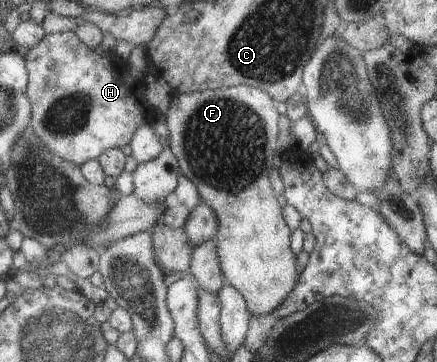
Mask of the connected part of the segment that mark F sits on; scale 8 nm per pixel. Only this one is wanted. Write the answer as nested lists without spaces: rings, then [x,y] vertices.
[[[231,86],[219,90],[178,93],[171,97],[168,111],[164,114],[169,129],[170,148],[185,175],[217,217],[215,243],[227,283],[233,285],[245,298],[251,315],[269,315],[275,307],[287,299],[297,285],[299,269],[297,257],[291,251],[291,230],[283,219],[278,194],[271,187],[269,173],[274,168],[273,158],[280,154],[277,149],[279,135],[279,111],[276,101],[251,86]]]

